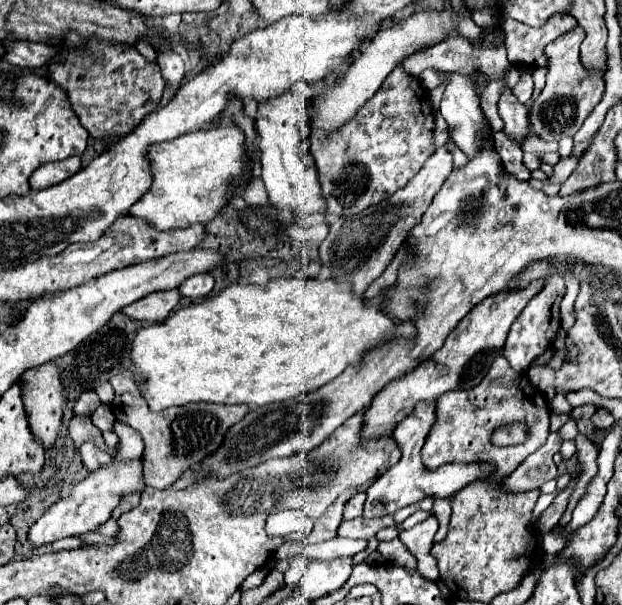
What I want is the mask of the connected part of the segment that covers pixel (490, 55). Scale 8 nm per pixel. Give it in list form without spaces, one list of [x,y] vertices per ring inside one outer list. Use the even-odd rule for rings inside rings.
[[[490,27],[484,31],[484,41],[482,41],[482,47],[474,47],[468,39],[464,37],[454,37],[454,39],[446,39],[434,47],[428,47],[426,51],[420,51],[420,53],[414,53],[410,57],[406,57],[402,61],[402,67],[408,75],[412,77],[418,77],[422,73],[422,69],[426,67],[434,67],[438,71],[444,71],[444,73],[450,73],[450,71],[458,71],[462,75],[466,75],[468,79],[474,79],[474,73],[482,73],[486,75],[486,87],[482,91],[478,91],[478,97],[480,97],[480,109],[486,117],[486,121],[490,123],[490,129],[492,133],[496,131],[502,131],[504,123],[498,115],[498,99],[502,95],[502,87],[506,87],[506,73],[510,69],[510,61],[506,59],[506,47],[500,45],[500,47],[494,47],[492,41],[496,39],[496,29]]]

